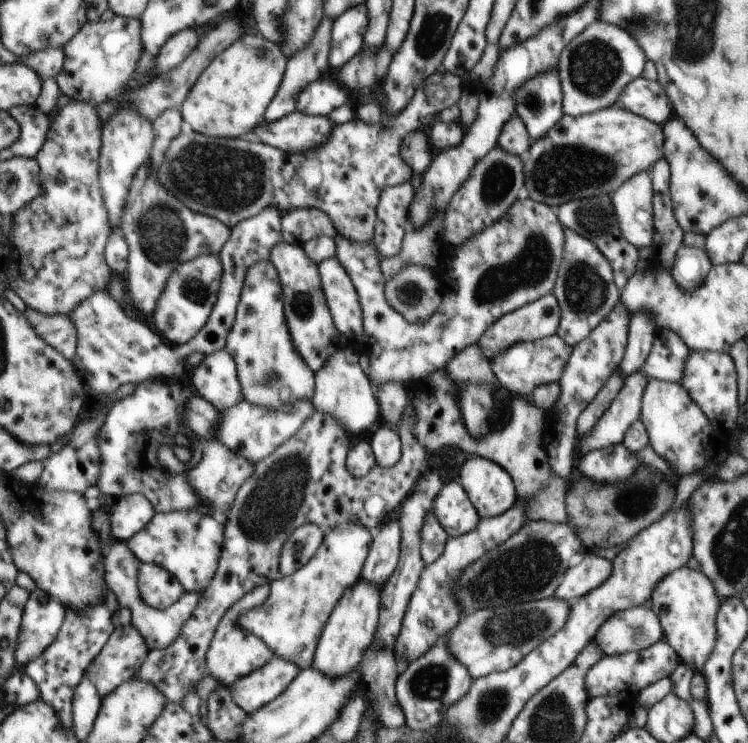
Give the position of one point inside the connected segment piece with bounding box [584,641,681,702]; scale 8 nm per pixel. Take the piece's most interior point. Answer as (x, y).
(625, 675)

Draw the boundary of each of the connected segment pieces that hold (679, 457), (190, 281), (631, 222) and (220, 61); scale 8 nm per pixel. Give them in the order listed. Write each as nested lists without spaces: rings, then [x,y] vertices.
[[[649,380],[643,392],[639,418],[646,428],[654,452],[666,460],[678,476],[701,473],[705,481],[716,479],[717,467],[709,467],[706,462],[706,447],[714,441],[715,425],[680,383]]]
[[[202,254],[172,270],[152,312],[152,328],[164,341],[170,345],[183,345],[204,328],[218,300],[223,274],[219,254]]]
[[[649,172],[634,174],[614,194],[610,194],[610,200],[612,200],[612,206],[614,206],[614,214],[616,214],[620,232],[637,249],[651,248],[652,241],[654,240],[653,198],[653,186]]]
[[[260,34],[238,39],[212,59],[181,104],[183,120],[194,131],[214,138],[235,139],[262,124],[264,112],[275,97],[287,65],[280,46]]]

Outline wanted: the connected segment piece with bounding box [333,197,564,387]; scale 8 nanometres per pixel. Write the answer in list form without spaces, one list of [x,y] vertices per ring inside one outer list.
[[[530,197],[518,199],[498,222],[472,236],[468,242],[464,242],[464,246],[456,248],[449,268],[437,274],[441,284],[442,304],[426,322],[410,323],[386,300],[384,286],[387,279],[380,266],[383,257],[378,254],[374,242],[352,242],[340,233],[333,240],[336,246],[335,256],[348,272],[362,308],[364,336],[361,338],[366,343],[366,352],[370,359],[370,374],[367,377],[374,387],[386,382],[404,382],[404,378],[408,378],[406,381],[410,378],[424,378],[444,368],[455,353],[476,344],[486,329],[504,314],[514,312],[552,293],[564,258],[564,226],[557,211]]]

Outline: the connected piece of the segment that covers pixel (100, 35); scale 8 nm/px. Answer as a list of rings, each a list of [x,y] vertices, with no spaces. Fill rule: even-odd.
[[[114,15],[112,20],[87,23],[63,50],[66,62],[55,79],[65,98],[96,106],[116,100],[132,82],[132,72],[144,50],[140,19]]]

